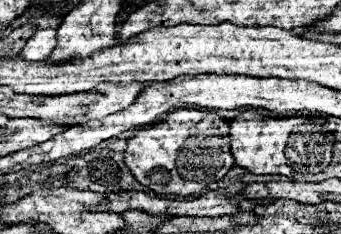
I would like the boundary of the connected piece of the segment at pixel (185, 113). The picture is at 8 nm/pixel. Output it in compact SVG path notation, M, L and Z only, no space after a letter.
M181 108L177 112L171 112L165 120L157 122L151 128L137 130L137 134L127 140L125 164L131 170L131 174L135 176L135 180L141 182L143 186L147 186L155 194L161 194L161 196L199 194L211 182L221 180L227 174L227 170L235 164L231 150L229 150L229 122L223 120L217 112L209 112L209 110Z

